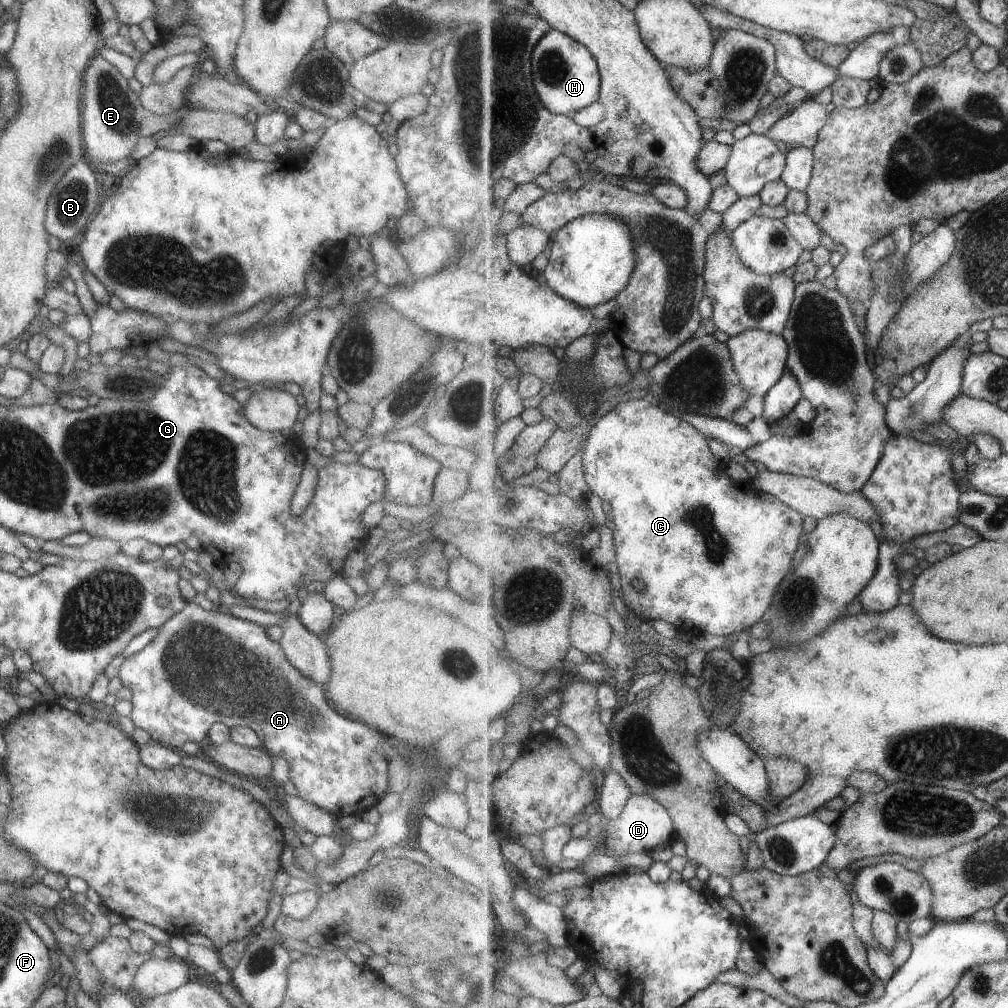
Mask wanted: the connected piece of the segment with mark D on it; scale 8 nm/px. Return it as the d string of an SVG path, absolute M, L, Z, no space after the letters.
M632 794L618 819L604 820L602 834L606 835L604 846L606 852L613 849L616 853L631 854L645 852L648 854L659 844L669 841L670 845L677 839L674 818L650 794Z

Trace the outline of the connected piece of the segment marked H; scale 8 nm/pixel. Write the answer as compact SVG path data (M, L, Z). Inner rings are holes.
M551 29L535 47L532 77L543 104L557 114L570 115L597 103L601 98L602 74L598 60L583 43L557 29Z

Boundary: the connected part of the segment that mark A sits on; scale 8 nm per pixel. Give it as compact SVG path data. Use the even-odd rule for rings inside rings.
M187 602L177 614L174 614L161 626L158 626L157 634L151 639L151 642L148 642L141 650L123 660L123 664L119 666L116 676L121 680L122 686L131 690L131 710L128 716L133 722L134 728L139 727L145 730L153 742L159 741L180 752L181 745L187 741L201 742L207 736L209 727L212 724L223 723L230 729L232 727L247 727L261 739L263 749L273 757L281 757L288 764L288 780L297 790L297 797L308 802L311 806L316 806L319 810L330 812L335 816L354 815L359 817L361 813L374 806L379 797L386 792L389 759L384 750L388 747L390 741L370 726L346 719L343 715L336 713L324 697L323 685L304 677L294 666L291 666L291 663L284 657L279 643L271 640L265 633L264 627L257 623L237 618L222 608L216 611L204 610L192 602Z

